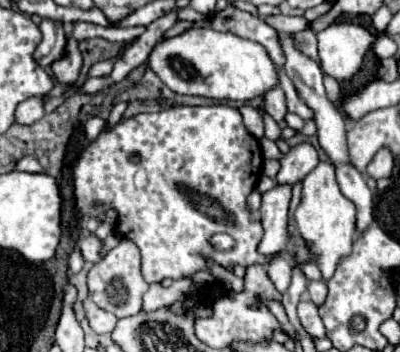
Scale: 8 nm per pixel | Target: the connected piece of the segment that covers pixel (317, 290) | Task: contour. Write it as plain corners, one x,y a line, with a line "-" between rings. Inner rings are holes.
311,282
311,284
307,286
307,290
309,290
309,298
311,298
311,302
313,302
317,308
321,308
321,306
325,304
327,284
325,284
325,282

